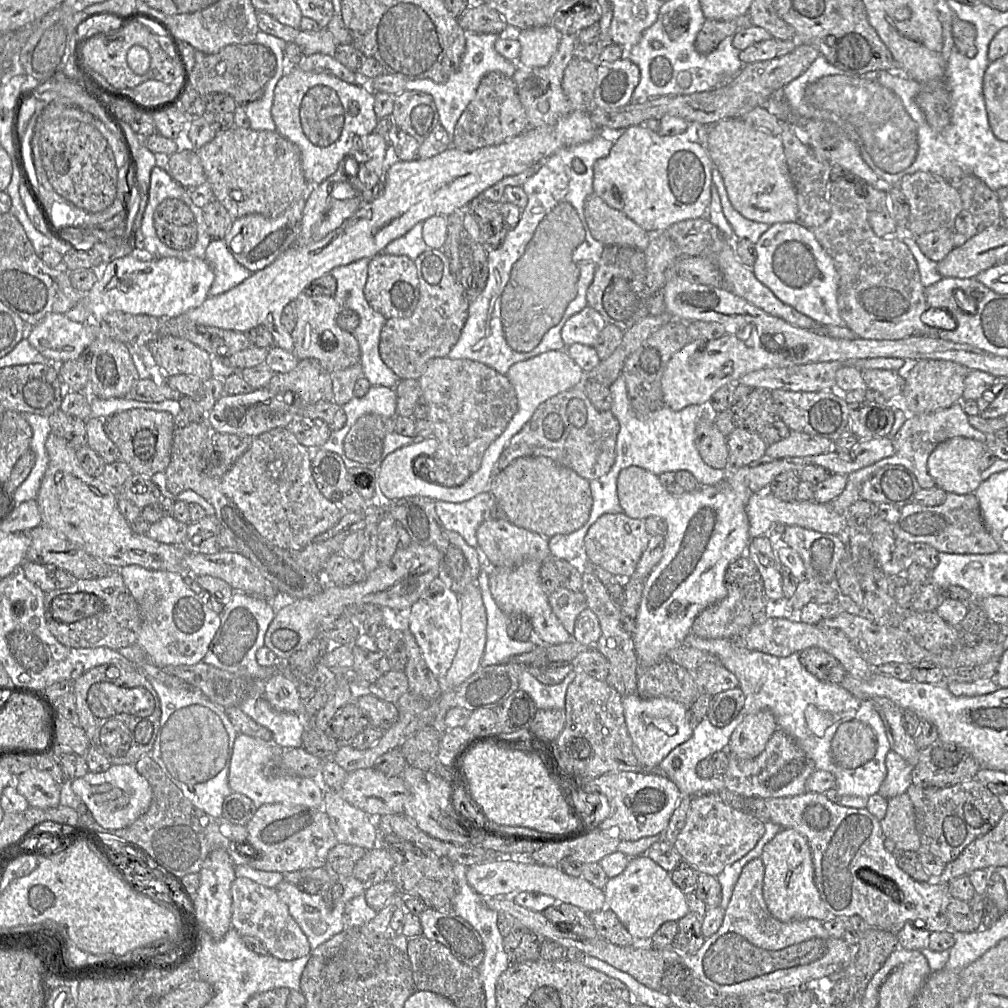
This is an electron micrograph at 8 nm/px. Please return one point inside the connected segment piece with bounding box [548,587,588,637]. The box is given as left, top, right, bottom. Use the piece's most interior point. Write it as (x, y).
(567, 605)

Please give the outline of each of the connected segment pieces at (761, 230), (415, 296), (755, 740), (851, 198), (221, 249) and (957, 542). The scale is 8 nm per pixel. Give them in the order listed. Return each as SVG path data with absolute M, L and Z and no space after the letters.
M714 165L712 183L717 188L723 214L734 232L735 239L747 239L756 244L771 225L746 219L734 209L729 200L722 175Z
M379 253L371 258L364 294L369 304L387 319L410 317L419 301L419 279L412 259L403 255Z
M768 710L746 716L731 734L729 754L743 759L757 757L777 729L775 717Z
M839 177L837 179L833 179L828 186L828 201L831 207L831 215L827 219L825 223L822 225L810 229L815 235L817 241L821 244L825 252L832 258L835 268L839 275L839 287L838 287L838 307L840 311L840 315L845 322L845 326L852 330L857 337L861 339L872 339L872 340L899 340L904 339L911 336L920 336L920 337L932 337L939 338L939 328L934 326L928 326L922 321L922 315L928 311L929 306L926 301L925 296L925 287L921 283L920 273L918 269L917 262L903 242L902 237L899 236L891 236L891 237L878 237L868 220L868 211L866 207L865 199L857 193L857 189L850 181Z
M212 239L206 249L204 259L214 273L209 296L217 296L236 287L252 274L235 260L224 239Z
M947 493L945 501L936 506L917 502L901 508L899 520L893 525L896 538L909 543L925 543L938 552L955 554L989 554L1000 550L998 543L986 528L975 493Z

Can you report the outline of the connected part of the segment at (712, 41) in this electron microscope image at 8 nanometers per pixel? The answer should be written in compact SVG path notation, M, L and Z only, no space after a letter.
M748 13L728 21L706 19L695 40L695 49L700 54L713 52L720 42L739 30L752 25Z

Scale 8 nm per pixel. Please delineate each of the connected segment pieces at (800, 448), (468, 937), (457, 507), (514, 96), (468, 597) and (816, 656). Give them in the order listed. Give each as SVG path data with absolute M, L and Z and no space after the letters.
M790 430L785 439L767 446L765 455L772 458L821 455L833 449L833 442Z
M428 908L418 916L422 935L447 947L463 965L479 969L485 947L478 932L453 911Z
M486 489L461 503L435 501L435 509L446 529L457 532L470 546L477 548L477 529L489 518L489 510L494 501L491 492Z
M490 72L480 82L474 99L460 116L455 130L453 147L471 152L488 146L499 145L523 132L529 126L514 80L499 72Z
M477 583L469 584L460 594L461 634L458 650L452 665L442 679L442 692L445 689L454 689L462 684L480 668L486 645L487 616L482 594Z
M810 647L802 650L799 660L808 672L822 682L839 685L846 676L841 663L821 648Z

